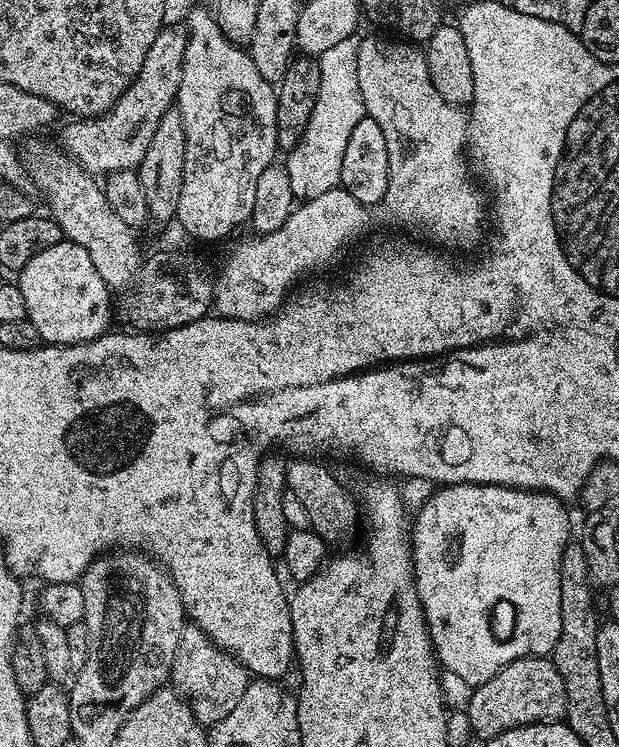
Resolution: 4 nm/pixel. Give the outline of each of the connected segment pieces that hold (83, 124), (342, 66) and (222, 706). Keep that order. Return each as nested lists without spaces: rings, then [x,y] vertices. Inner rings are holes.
[[[183,27],[161,28],[158,38],[154,38],[154,46],[150,46],[150,54],[146,54],[146,62],[142,62],[142,70],[132,79],[132,85],[116,99],[116,104],[101,116],[76,118],[64,128],[59,143],[63,151],[86,172],[97,178],[107,177],[110,172],[121,172],[127,168],[139,169],[142,158],[158,130],[158,122],[162,122],[162,114],[166,114],[176,103],[178,86],[182,82],[182,62],[186,54],[187,31]]]
[[[349,38],[330,46],[330,50],[318,57],[320,65],[320,85],[314,110],[310,110],[310,122],[300,141],[287,153],[286,167],[290,178],[290,190],[297,201],[318,198],[326,190],[341,187],[342,154],[346,152],[346,142],[350,140],[350,130],[358,126],[365,116],[362,90],[358,78],[359,43]]]
[[[195,626],[192,632],[186,627],[179,634],[177,649],[171,663],[169,681],[175,691],[187,701],[200,724],[211,726],[216,724],[230,711],[245,692],[250,683],[250,676],[246,668],[226,651],[222,651],[213,641],[208,644],[196,644],[196,636],[203,636],[205,632]]]

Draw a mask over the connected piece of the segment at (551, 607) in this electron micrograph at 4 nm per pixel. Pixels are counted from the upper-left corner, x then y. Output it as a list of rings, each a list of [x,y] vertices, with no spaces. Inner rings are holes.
[[[445,484],[437,487],[432,497],[420,508],[415,509],[411,521],[412,561],[418,598],[422,602],[424,620],[428,623],[428,633],[437,661],[445,673],[453,672],[462,683],[475,686],[490,682],[502,666],[523,656],[551,657],[554,646],[562,634],[562,586],[560,585],[560,567],[564,547],[570,542],[568,536],[568,512],[565,501],[549,492],[538,492],[526,488],[507,488],[501,484]]]

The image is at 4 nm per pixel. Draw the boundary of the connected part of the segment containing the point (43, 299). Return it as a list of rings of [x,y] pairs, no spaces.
[[[62,239],[54,246],[46,246],[42,254],[34,254],[30,262],[20,269],[18,283],[22,290],[22,298],[26,302],[26,318],[38,330],[44,344],[83,344],[86,340],[97,340],[109,331],[108,324],[114,320],[114,300],[111,300],[110,289],[102,282],[102,274],[94,270],[94,262],[90,262],[90,254],[82,250],[82,246],[73,240]]]

